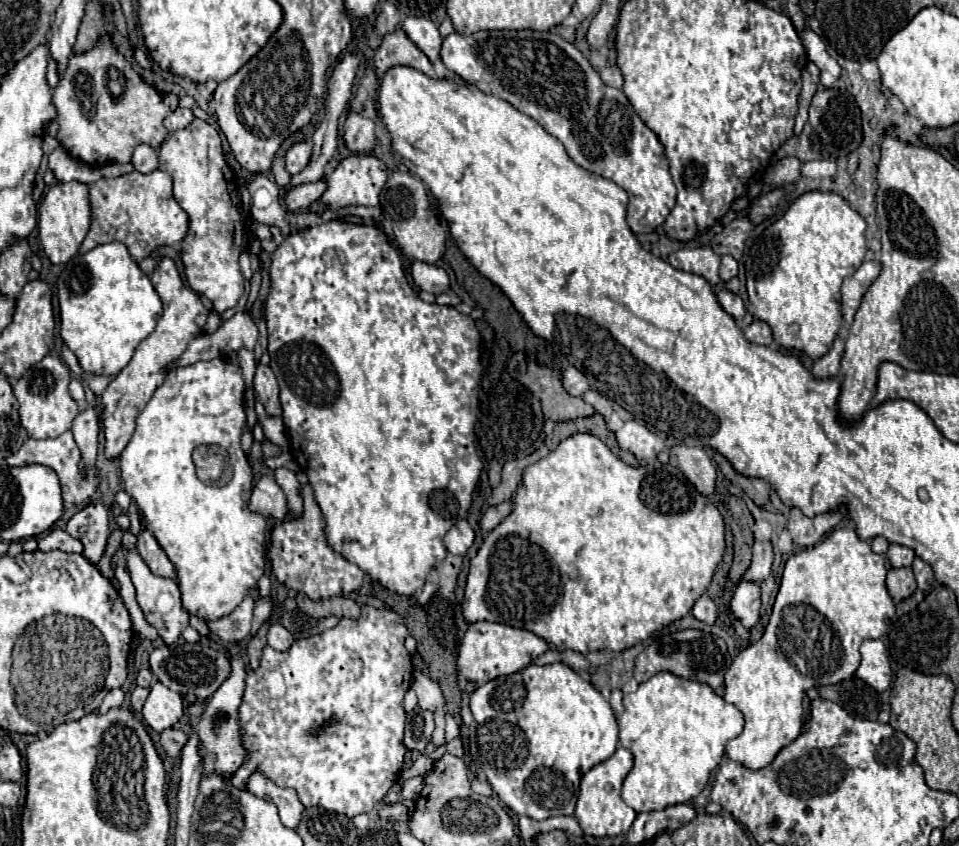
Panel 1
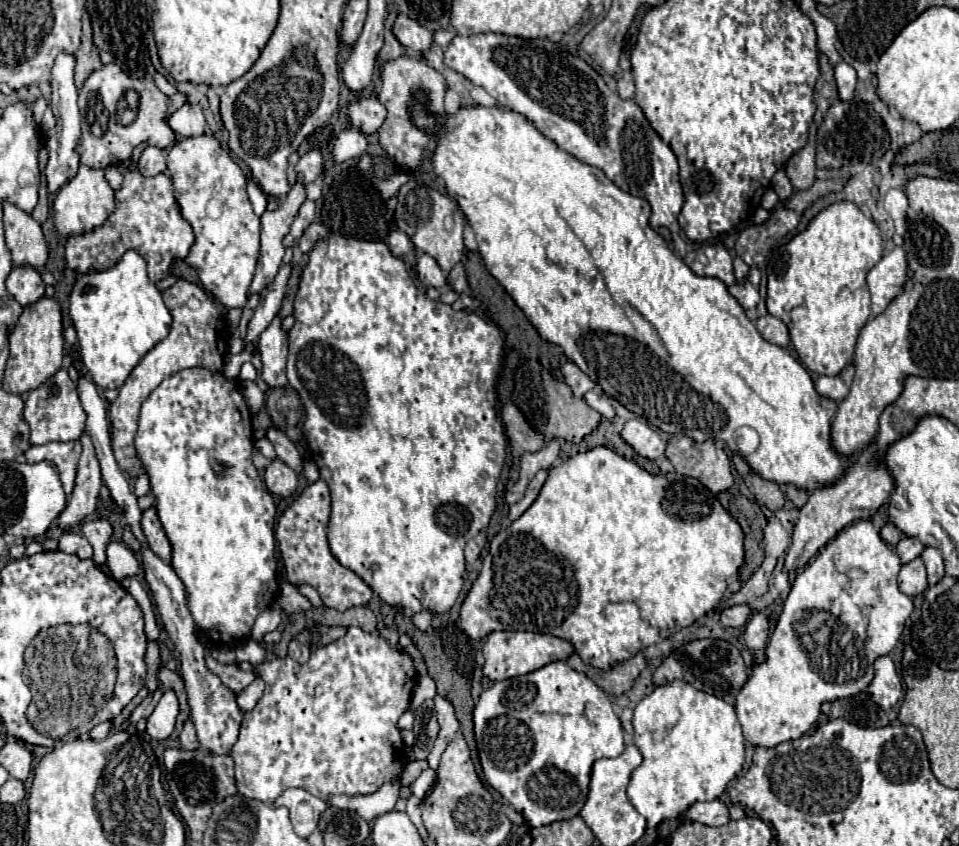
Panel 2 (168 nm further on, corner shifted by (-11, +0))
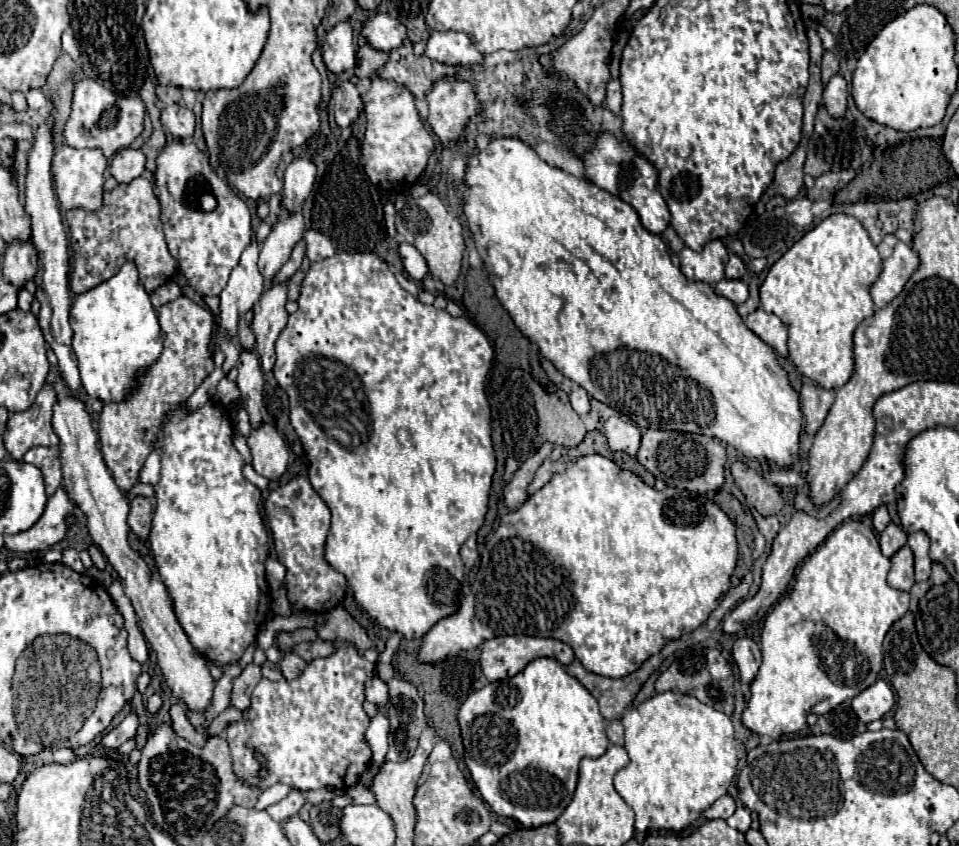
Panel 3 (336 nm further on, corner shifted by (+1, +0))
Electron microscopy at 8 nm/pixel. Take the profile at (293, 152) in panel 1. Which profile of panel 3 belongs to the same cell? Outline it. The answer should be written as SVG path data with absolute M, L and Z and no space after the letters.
M294 158L284 172L284 200L282 206L292 212L300 210L316 180L316 166L312 160Z

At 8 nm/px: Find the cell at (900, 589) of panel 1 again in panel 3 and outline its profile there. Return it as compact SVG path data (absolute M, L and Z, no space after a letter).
M904 546L890 560L892 560L892 568L888 572L888 584L896 590L908 592L914 586L914 556L912 556L912 550L908 546Z

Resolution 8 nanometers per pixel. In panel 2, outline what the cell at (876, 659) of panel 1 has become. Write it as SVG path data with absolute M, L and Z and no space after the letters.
M890 656L878 658L874 668L876 676L868 686L868 694L874 704L878 704L882 710L888 710L896 706L898 700L902 698L902 682L896 674L896 666Z

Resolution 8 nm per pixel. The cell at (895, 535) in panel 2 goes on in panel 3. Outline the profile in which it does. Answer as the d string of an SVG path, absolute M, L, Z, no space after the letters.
M880 506L880 508L874 512L874 528L876 528L876 532L882 532L888 524L890 524L888 510L886 510L886 506Z

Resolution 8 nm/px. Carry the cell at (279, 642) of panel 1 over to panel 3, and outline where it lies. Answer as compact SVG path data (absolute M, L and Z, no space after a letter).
M286 652L282 656L282 660L280 660L280 670L282 670L282 674L284 674L286 680L296 678L304 670L304 666L306 666L306 662L300 656L296 656L294 652Z

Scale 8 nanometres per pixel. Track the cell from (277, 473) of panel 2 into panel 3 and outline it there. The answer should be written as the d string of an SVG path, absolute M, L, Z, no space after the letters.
M266 422L262 430L252 430L248 436L252 450L252 466L264 478L278 482L288 466L288 448L272 422Z

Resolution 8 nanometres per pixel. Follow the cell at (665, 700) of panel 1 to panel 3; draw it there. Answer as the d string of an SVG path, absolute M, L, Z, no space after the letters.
M662 692L632 710L626 710L622 722L626 730L624 748L630 756L630 764L614 776L614 788L636 812L636 830L684 830L700 816L702 810L726 794L736 776L738 756L734 746L734 726L724 712L706 706L688 694Z

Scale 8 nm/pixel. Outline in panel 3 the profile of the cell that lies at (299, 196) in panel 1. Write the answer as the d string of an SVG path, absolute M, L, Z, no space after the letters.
M300 210L290 212L288 216L282 216L272 226L272 232L262 242L260 260L258 260L258 266L266 282L270 282L270 278L282 268L282 264L288 262L290 250L302 238L302 234L304 234L304 218Z

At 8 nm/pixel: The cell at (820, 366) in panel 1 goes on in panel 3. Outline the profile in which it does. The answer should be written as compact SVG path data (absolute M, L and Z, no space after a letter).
M804 382L800 390L800 400L802 400L804 418L806 418L806 430L814 434L822 426L834 402L834 390L828 390L814 382Z

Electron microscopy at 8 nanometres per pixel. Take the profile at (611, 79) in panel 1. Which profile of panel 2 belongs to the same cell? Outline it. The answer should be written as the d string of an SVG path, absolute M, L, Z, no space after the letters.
M622 72L618 78L618 96L620 98L634 98L634 76L632 72Z

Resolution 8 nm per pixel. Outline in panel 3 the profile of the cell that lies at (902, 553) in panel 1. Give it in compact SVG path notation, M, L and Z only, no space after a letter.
M890 524L886 526L886 530L878 536L880 540L880 548L882 548L882 554L892 558L902 546L906 546L906 540L908 536L902 532L902 528L898 524Z

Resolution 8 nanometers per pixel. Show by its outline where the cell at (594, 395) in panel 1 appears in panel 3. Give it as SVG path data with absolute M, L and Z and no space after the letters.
M574 384L574 390L570 392L570 402L572 402L572 408L574 408L580 416L584 416L584 414L590 412L588 392L586 392L582 386L578 386L578 384Z

